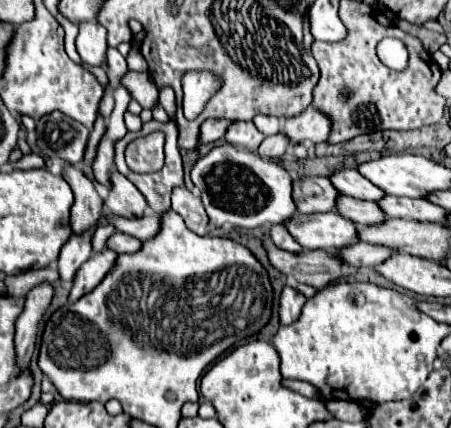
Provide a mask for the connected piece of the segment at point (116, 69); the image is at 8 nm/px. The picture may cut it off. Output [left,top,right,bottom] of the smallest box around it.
[107,47,127,93]

